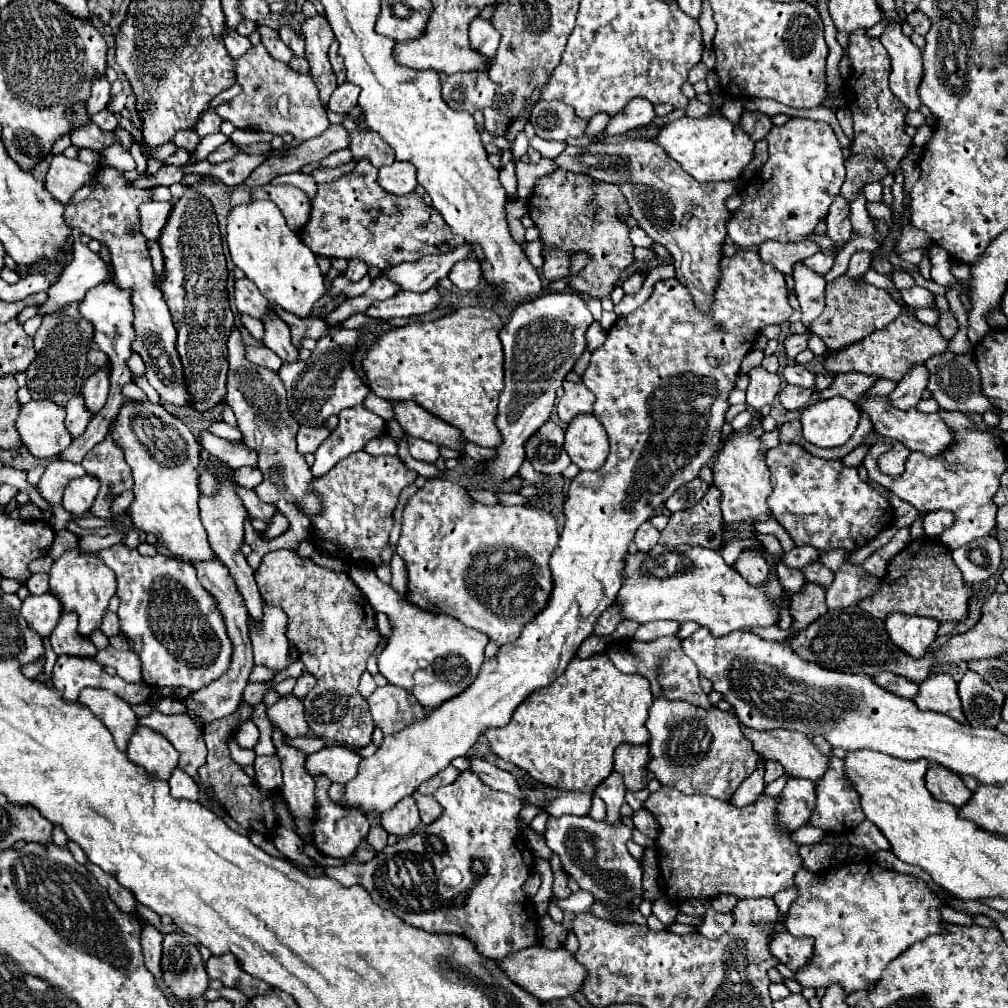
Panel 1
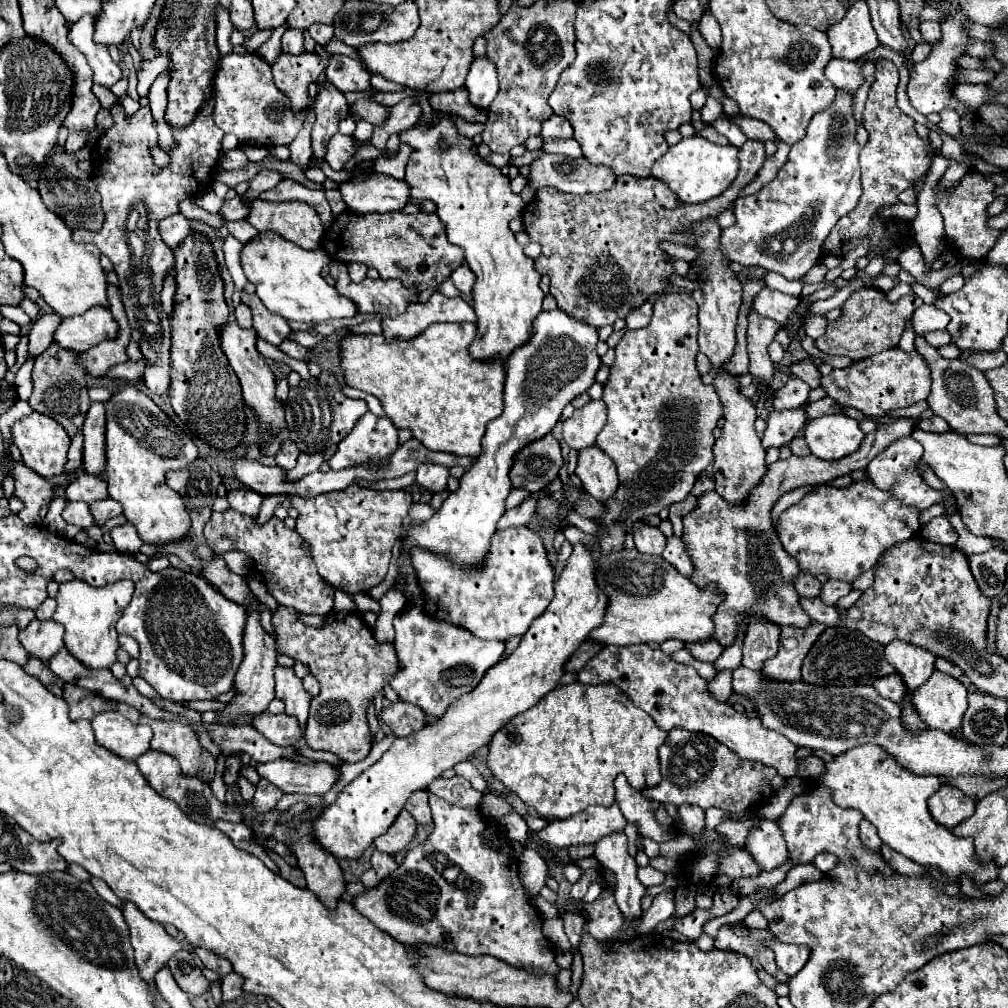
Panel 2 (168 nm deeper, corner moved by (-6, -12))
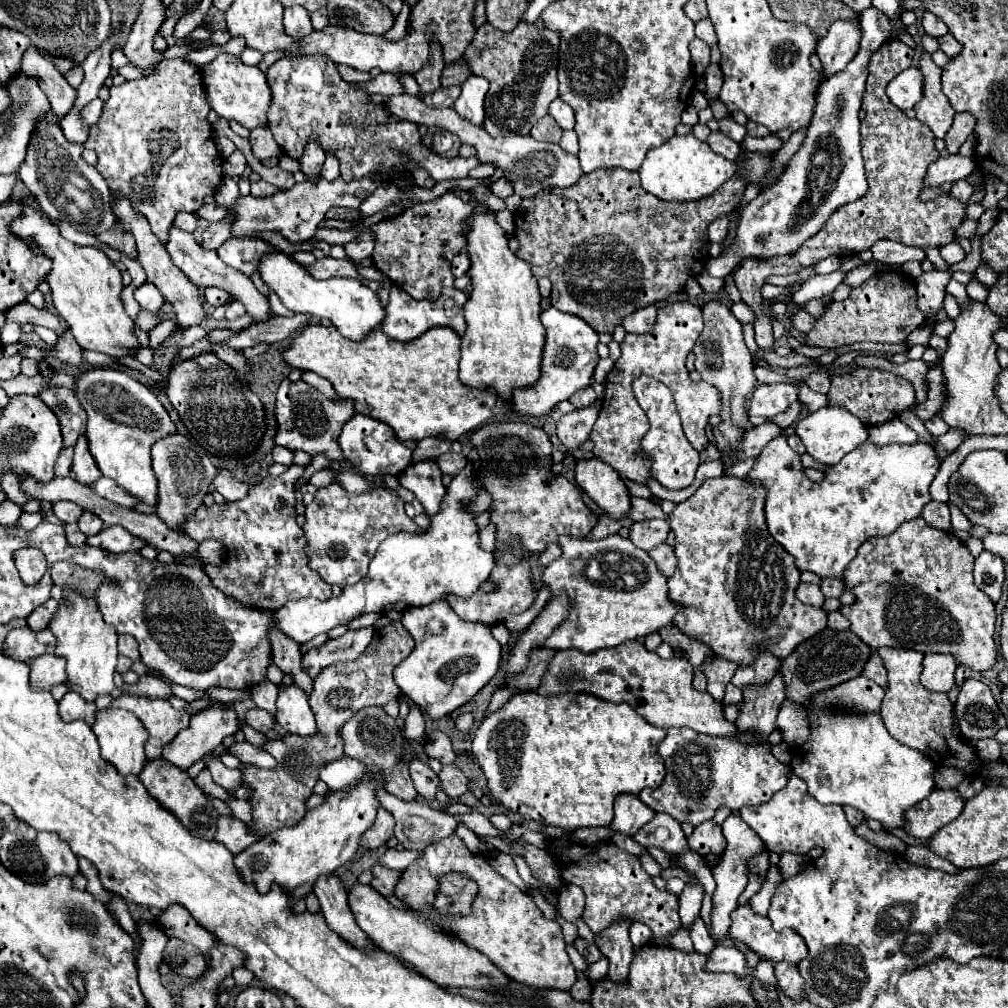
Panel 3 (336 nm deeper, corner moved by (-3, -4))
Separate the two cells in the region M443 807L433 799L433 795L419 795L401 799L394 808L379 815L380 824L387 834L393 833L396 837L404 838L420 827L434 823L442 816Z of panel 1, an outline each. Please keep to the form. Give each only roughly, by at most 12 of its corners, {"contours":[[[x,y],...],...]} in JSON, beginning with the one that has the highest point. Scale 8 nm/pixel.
{"contours":[[[414,793],[422,826],[442,816],[443,807],[433,795]],[[414,796],[379,815],[387,834],[404,838],[418,831]]]}

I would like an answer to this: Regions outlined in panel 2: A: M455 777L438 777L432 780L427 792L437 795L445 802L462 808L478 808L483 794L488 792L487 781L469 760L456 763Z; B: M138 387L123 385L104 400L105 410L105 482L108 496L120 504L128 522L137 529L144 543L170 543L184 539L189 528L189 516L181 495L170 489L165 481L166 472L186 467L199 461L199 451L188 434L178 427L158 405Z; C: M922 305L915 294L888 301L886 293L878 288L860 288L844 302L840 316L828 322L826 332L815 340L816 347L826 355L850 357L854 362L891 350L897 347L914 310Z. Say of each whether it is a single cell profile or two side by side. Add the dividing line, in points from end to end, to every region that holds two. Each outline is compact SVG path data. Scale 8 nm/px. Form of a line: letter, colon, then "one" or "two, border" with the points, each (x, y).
A: two, border (456, 776), (465, 778), (473, 788), (479, 790), (482, 794)
B: one
C: one

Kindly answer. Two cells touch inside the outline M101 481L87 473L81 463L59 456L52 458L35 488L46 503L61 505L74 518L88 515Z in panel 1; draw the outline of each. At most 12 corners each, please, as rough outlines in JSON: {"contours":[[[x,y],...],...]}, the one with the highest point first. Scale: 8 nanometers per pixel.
{"contours":[[[57,456],[35,488],[50,506],[61,505],[69,479],[85,475],[81,463]],[[91,473],[73,477],[62,507],[74,518],[88,515],[101,481]]]}

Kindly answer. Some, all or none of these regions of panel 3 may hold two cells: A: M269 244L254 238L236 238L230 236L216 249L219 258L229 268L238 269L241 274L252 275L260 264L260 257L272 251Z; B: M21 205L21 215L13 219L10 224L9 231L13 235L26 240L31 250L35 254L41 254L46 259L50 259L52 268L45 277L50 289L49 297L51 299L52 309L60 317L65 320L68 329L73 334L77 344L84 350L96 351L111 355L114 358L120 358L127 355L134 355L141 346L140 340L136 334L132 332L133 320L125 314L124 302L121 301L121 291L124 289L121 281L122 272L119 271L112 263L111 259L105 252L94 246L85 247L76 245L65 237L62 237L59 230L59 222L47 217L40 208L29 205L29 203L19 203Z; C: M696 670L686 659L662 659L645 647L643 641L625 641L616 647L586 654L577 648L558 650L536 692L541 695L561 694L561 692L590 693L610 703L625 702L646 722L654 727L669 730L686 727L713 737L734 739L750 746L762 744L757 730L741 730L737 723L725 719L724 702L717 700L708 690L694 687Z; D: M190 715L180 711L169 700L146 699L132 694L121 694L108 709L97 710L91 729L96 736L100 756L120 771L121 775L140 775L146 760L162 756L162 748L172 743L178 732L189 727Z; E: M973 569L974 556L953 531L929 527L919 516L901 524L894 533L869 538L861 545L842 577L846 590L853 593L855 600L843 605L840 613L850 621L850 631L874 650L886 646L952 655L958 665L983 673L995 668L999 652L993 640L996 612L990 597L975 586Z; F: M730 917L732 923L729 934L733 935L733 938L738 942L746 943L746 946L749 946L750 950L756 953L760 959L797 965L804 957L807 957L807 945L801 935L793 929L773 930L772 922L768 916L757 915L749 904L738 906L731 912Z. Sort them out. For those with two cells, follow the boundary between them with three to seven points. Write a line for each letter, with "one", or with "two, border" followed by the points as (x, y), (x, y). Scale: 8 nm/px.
A: one
B: one
C: one
D: two, border (111, 707), (128, 710), (137, 717), (148, 734), (143, 749), (147, 759)
E: one
F: one

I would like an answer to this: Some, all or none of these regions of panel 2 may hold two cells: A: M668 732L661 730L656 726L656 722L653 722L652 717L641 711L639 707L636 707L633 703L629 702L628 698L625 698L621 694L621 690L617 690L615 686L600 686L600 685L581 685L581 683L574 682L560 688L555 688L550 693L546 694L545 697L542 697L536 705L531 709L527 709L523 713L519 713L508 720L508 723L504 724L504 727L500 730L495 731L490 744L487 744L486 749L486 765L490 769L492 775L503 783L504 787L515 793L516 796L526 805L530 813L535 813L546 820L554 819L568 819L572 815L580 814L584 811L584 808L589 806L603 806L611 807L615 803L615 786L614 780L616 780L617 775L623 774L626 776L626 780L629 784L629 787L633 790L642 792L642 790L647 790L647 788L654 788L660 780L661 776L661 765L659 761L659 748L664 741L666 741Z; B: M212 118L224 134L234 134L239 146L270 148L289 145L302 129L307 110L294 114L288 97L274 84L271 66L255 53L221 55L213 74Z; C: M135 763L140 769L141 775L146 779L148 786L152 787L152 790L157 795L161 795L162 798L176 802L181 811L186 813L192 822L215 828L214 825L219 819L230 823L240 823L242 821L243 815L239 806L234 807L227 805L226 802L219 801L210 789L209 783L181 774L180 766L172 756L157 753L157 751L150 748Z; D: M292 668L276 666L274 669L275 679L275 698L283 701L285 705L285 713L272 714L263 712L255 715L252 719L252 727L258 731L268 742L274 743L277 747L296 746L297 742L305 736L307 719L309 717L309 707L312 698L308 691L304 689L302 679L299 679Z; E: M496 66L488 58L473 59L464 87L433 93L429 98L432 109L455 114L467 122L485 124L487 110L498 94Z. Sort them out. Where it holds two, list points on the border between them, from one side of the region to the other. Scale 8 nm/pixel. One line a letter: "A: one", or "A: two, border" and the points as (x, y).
A: one
B: one
C: one
D: two, border (284, 714), (292, 716), (296, 720), (296, 724), (303, 731)
E: two, border (464, 87), (467, 92), (467, 100), (481, 111), (486, 111)

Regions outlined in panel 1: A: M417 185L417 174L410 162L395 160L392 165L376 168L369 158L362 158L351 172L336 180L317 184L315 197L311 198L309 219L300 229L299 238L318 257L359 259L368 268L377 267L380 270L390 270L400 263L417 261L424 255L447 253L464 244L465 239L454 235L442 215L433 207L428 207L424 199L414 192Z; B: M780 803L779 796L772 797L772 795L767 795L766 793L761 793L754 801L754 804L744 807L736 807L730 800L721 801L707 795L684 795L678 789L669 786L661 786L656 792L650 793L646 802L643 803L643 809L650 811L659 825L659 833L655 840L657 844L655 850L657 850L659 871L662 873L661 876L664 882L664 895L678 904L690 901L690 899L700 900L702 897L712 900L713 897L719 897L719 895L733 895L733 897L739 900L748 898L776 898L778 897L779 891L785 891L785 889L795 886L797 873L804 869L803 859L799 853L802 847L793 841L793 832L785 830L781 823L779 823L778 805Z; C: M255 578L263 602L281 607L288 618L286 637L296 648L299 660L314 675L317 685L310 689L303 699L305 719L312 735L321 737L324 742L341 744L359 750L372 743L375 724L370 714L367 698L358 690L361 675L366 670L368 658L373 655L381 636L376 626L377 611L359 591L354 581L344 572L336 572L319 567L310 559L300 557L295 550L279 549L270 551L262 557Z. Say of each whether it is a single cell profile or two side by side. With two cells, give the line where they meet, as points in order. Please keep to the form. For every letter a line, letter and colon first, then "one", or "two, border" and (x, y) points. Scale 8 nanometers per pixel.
A: two, border (378, 168), (377, 182), (385, 190), (399, 195), (413, 192)
B: one
C: one

